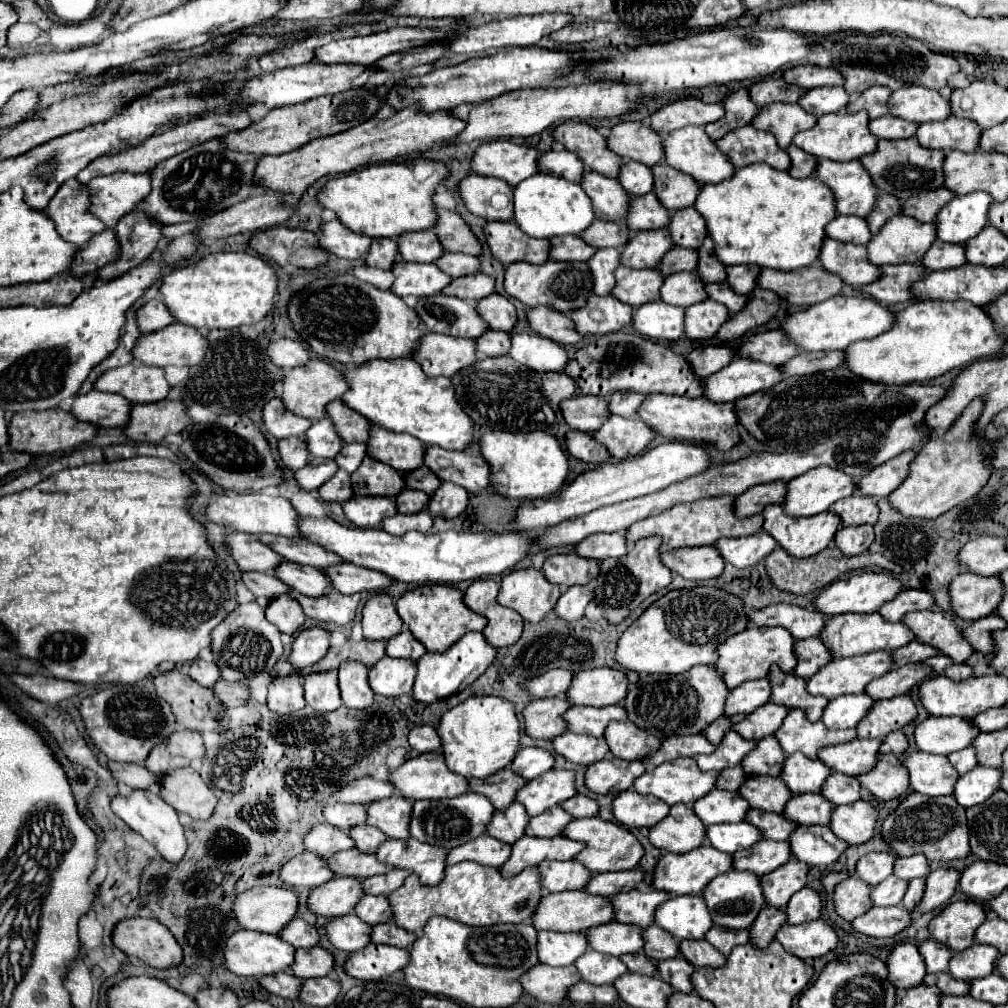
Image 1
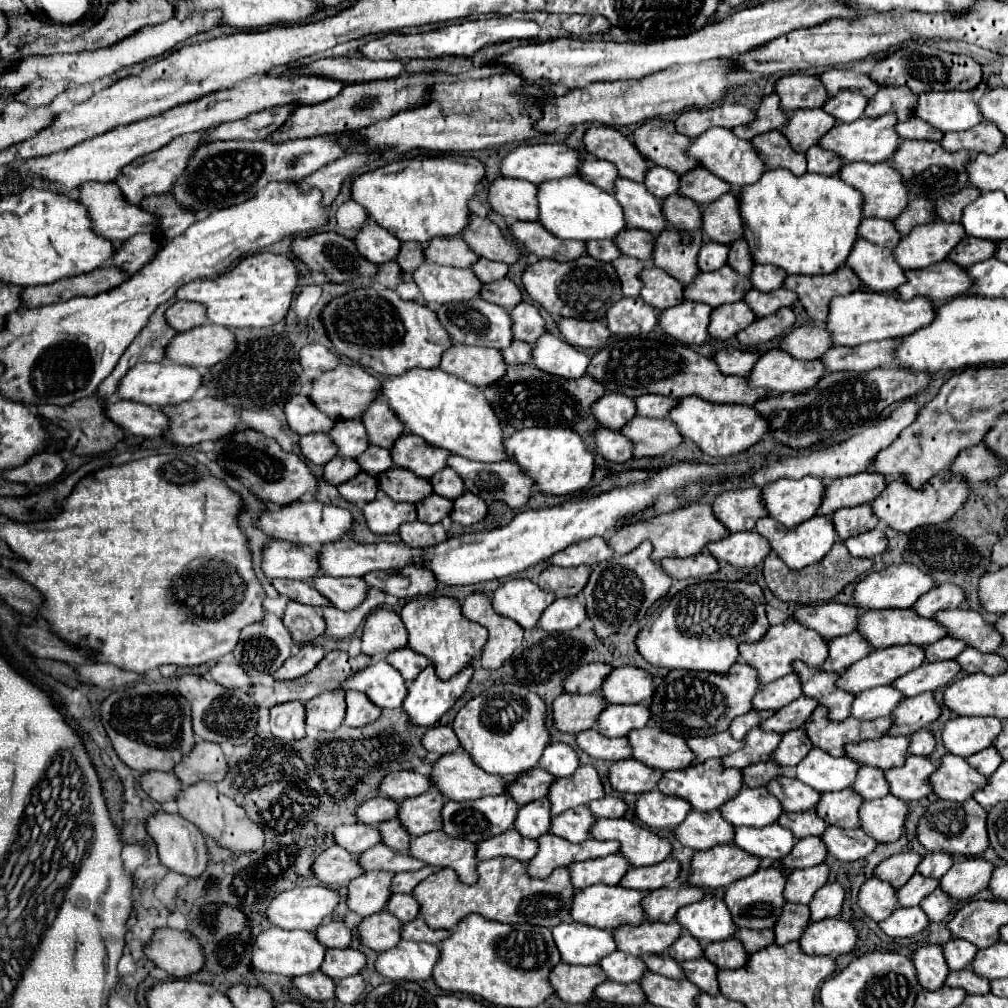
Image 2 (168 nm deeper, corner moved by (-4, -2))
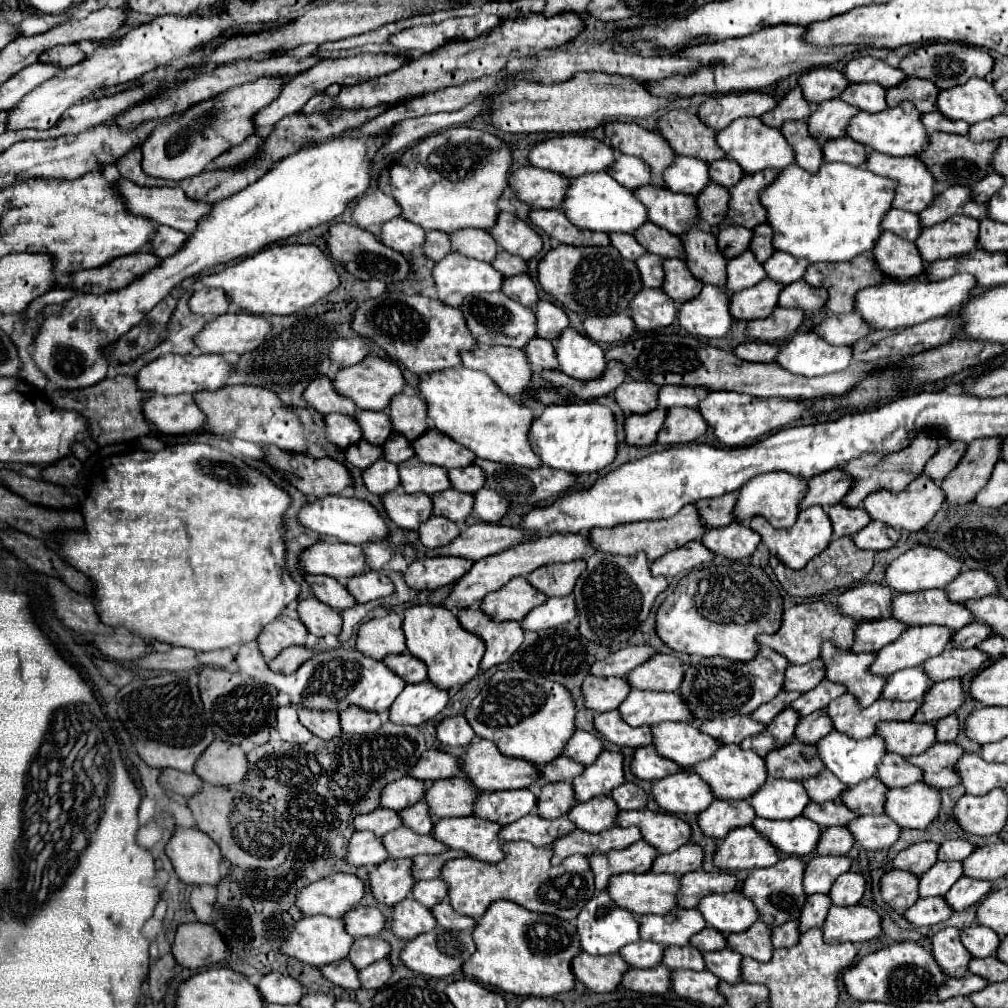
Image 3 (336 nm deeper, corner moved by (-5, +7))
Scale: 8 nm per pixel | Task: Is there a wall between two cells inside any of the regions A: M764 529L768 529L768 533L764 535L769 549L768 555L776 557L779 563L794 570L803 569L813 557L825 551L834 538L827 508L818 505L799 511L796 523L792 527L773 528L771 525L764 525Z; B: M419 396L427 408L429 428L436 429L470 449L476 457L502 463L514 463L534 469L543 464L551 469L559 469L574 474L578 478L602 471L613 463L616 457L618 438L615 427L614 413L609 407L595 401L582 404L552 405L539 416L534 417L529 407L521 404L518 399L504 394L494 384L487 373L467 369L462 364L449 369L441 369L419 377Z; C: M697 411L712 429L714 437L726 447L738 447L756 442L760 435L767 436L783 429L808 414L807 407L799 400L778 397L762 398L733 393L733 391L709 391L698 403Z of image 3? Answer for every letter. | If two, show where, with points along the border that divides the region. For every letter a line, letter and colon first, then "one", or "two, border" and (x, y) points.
A: one
B: two, border (535, 417), (529, 425), (527, 436), (530, 445), (542, 463)
C: one

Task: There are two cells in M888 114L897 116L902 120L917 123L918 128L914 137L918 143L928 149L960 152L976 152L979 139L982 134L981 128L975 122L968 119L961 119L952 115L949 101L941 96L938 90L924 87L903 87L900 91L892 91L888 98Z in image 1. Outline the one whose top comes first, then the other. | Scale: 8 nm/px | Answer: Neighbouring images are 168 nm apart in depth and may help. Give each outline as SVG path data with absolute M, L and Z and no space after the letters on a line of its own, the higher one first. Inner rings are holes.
M903 87L888 98L888 114L917 123L941 121L952 115L949 101L938 90L924 87Z
M951 115L946 120L924 122L918 125L914 137L928 149L960 152L976 152L981 128L975 122Z

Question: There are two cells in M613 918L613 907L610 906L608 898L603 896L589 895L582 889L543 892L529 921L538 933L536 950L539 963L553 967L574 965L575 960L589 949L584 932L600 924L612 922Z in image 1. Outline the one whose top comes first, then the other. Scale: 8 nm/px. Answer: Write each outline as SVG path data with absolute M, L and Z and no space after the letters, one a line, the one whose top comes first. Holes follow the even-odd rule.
M582 889L556 893L542 893L539 903L533 911L530 923L536 932L552 931L561 933L586 932L589 928L612 922L614 918L613 907L608 898L589 895Z
M542 931L537 934L539 963L553 967L572 966L589 949L583 932L561 933Z

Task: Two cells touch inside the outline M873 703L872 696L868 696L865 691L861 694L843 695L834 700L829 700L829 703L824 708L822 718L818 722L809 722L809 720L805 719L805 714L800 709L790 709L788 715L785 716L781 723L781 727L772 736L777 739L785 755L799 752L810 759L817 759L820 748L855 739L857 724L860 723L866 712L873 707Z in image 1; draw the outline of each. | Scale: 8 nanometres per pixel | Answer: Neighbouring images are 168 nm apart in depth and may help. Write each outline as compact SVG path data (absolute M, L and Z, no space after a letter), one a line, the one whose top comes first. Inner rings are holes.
M865 691L861 694L849 694L829 700L820 721L829 730L847 730L856 728L861 718L873 707L874 700Z
M790 709L781 727L772 736L785 755L799 752L810 759L817 759L820 748L855 739L856 728L829 730L821 721L809 722L802 710Z

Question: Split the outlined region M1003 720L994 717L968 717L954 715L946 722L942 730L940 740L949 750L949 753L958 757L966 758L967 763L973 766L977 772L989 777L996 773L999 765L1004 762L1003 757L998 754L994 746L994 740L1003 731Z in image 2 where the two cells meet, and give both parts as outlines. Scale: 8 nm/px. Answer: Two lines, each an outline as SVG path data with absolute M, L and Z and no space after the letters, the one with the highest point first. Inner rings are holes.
M954 715L946 722L940 740L949 753L966 758L994 745L1003 731L1003 720L994 717Z
M994 745L967 757L967 763L973 766L977 772L983 774L983 776L989 777L996 773L999 765L1004 762L1003 757L998 754L997 748Z

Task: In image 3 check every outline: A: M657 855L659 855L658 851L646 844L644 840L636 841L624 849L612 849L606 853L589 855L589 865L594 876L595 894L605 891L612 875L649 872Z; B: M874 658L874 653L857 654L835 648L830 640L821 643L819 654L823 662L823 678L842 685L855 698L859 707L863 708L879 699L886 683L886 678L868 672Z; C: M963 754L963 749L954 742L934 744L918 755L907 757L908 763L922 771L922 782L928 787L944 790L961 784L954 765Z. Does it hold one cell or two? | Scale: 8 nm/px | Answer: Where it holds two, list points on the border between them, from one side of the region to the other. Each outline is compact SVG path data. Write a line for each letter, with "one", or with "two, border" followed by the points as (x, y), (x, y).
A: one
B: one
C: one

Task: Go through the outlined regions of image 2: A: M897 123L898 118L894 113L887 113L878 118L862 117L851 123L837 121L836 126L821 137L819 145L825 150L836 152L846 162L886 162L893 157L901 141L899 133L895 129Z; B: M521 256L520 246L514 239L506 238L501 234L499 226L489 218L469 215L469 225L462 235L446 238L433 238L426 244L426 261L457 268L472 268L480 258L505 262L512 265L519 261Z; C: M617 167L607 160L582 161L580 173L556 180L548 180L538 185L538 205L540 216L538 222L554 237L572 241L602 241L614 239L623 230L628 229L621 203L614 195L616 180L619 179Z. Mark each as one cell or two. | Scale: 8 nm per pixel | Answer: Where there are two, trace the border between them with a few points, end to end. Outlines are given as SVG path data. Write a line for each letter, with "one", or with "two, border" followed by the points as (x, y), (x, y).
A: one
B: two, border (462, 235), (461, 237), (464, 241), (480, 257)
C: two, border (579, 175), (596, 185), (613, 193)

